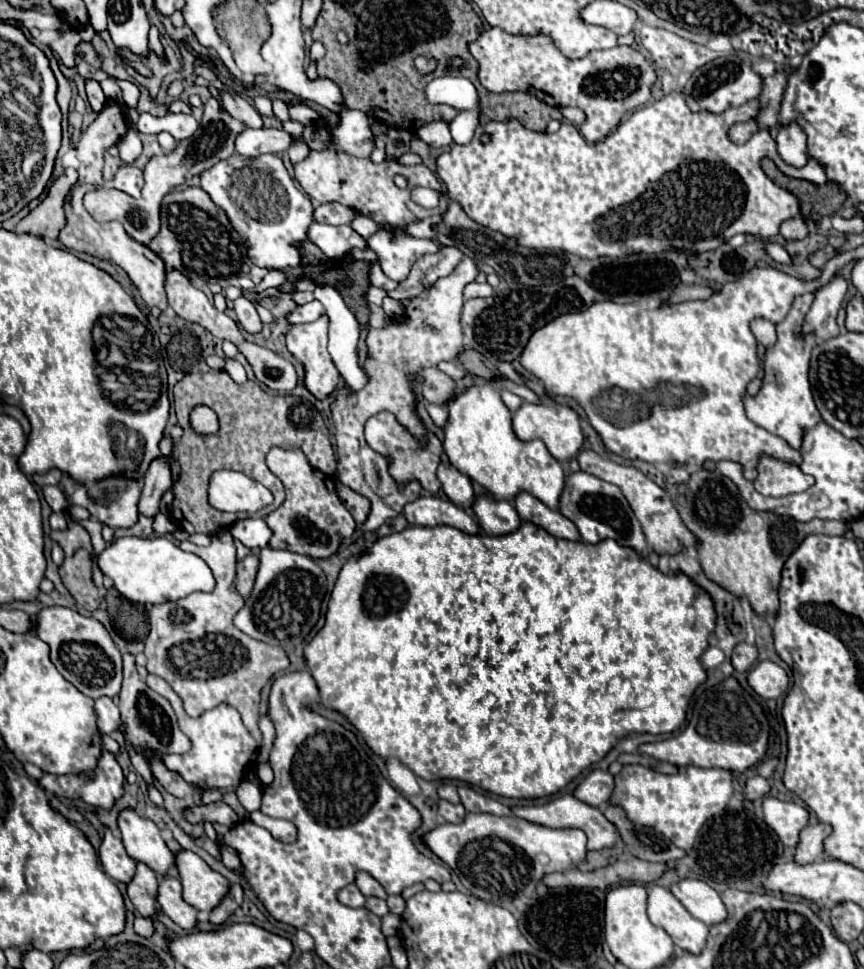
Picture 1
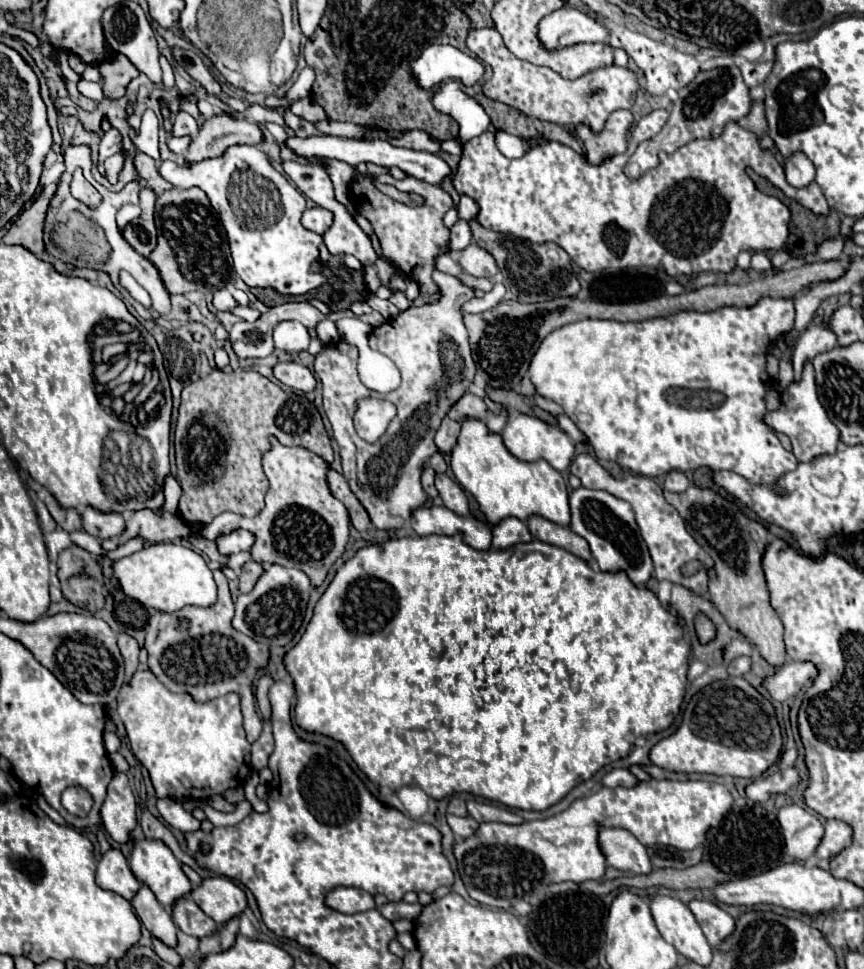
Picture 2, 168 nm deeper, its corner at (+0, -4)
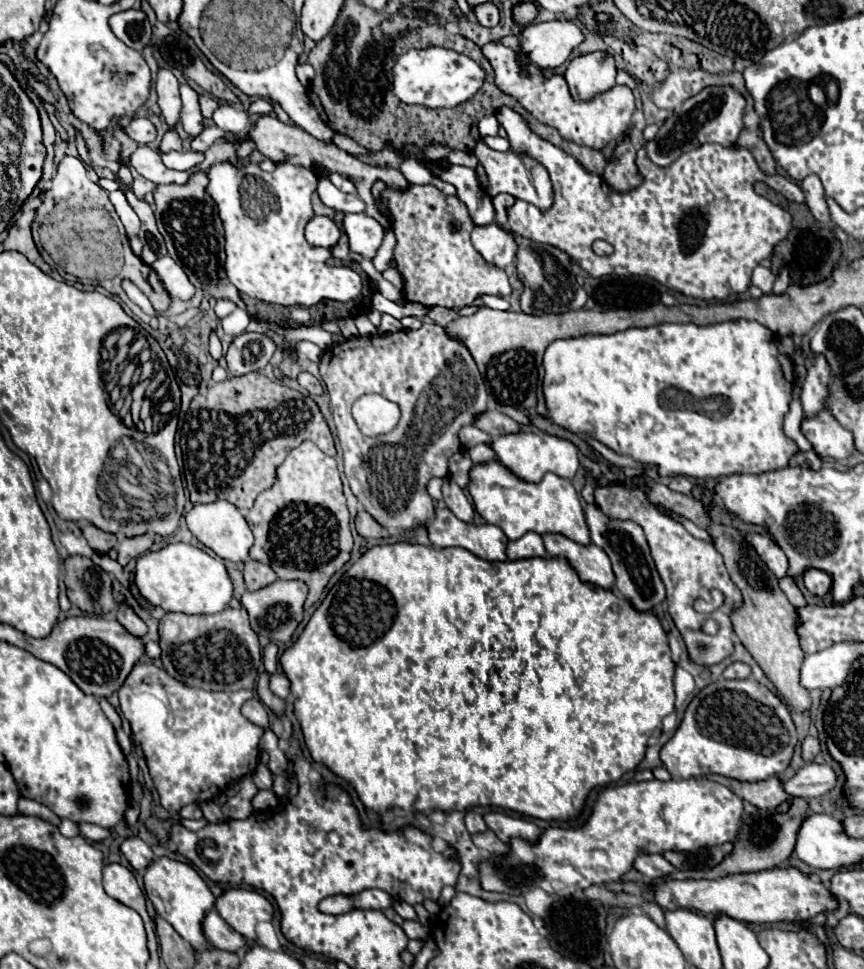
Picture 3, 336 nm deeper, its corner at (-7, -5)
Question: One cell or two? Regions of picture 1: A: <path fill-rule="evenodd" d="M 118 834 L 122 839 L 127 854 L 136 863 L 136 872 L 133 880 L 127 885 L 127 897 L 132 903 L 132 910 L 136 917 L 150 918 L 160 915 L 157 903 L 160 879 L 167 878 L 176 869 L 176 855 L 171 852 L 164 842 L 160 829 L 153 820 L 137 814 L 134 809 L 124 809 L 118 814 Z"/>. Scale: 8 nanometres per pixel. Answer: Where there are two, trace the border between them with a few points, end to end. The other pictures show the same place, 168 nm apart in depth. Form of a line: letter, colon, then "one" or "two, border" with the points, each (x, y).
A: two, border (136, 863), (138, 861), (144, 863), (159, 879)

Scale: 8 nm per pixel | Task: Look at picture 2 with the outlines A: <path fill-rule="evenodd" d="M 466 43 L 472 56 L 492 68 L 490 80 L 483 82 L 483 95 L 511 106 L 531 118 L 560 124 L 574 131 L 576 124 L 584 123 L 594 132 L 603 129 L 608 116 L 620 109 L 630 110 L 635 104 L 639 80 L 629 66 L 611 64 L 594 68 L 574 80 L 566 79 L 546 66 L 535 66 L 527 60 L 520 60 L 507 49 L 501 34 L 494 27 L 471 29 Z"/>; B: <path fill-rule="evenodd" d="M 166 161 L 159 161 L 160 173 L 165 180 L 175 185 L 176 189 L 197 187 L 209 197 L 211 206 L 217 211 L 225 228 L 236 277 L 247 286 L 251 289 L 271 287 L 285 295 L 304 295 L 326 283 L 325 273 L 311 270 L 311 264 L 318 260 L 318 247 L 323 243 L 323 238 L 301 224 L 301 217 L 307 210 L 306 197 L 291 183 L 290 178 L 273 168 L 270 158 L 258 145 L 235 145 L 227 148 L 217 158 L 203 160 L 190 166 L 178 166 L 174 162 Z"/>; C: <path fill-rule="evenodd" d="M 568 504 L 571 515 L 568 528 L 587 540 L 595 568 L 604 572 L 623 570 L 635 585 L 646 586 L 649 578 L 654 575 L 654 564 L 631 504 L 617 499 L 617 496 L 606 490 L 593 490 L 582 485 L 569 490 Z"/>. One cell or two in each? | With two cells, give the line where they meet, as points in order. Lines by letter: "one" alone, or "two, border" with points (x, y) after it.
A: one
B: one
C: one

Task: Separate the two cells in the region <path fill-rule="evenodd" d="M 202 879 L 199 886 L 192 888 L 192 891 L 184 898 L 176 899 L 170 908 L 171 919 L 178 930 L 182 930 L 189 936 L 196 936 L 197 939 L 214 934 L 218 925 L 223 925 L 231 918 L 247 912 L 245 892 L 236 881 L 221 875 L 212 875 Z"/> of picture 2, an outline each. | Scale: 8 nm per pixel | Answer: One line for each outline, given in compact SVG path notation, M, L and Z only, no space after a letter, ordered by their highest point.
M221 875L202 878L201 884L188 893L191 900L217 925L247 912L247 899L240 884Z
M189 895L176 899L170 908L171 919L178 930L182 930L189 936L196 936L197 939L209 936L217 931L218 925L212 918L191 900Z

